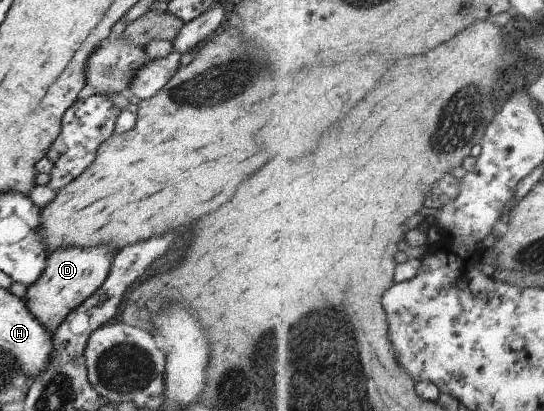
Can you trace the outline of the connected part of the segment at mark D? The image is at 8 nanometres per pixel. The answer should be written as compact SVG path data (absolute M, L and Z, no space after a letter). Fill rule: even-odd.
M59 247L47 257L47 267L39 275L37 281L33 281L25 289L25 297L22 297L25 307L41 327L47 329L47 333L54 334L59 323L65 319L69 311L78 307L89 295L99 289L99 285L105 281L113 261L113 249L107 247Z

